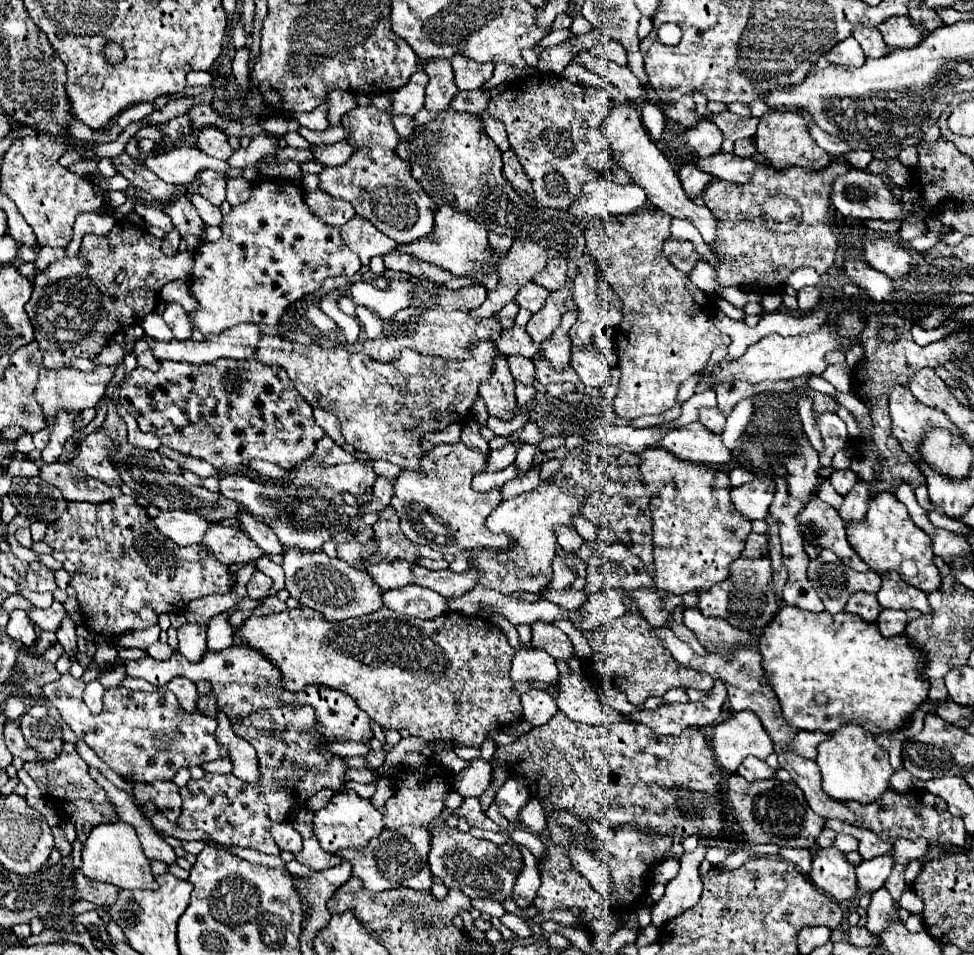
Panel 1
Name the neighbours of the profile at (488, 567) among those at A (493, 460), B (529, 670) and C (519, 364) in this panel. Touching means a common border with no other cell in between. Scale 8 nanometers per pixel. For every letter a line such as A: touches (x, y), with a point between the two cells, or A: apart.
A: apart
B: apart
C: apart

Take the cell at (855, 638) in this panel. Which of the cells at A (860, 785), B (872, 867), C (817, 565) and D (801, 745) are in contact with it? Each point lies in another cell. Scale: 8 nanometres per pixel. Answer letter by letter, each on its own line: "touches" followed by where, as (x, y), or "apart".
A: touches (857, 725)
B: apart
C: touches (833, 612)
D: touches (813, 730)

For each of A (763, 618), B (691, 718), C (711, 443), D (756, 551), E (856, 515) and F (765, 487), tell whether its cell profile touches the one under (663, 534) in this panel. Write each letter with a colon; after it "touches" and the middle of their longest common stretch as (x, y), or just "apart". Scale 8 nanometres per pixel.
A: touches (724, 579)
B: apart
C: touches (682, 459)
D: touches (744, 544)
E: apart
F: touches (735, 508)

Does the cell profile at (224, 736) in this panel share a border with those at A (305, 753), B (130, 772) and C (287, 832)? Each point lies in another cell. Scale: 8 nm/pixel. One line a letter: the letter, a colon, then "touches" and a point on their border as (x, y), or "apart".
A: touches (255, 754)
B: touches (217, 741)
C: apart

